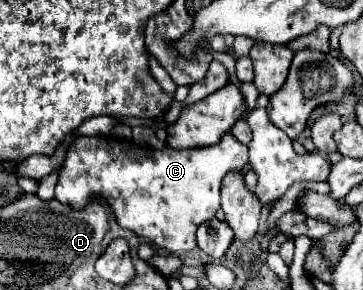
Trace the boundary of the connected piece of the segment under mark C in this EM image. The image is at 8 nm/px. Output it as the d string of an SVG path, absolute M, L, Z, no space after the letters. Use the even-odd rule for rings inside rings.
M231 132L217 144L203 148L175 150L171 146L153 150L125 138L79 136L67 152L58 174L55 198L73 210L91 202L111 208L117 224L147 240L155 248L181 254L197 248L195 230L221 208L223 178L247 164L247 146Z

